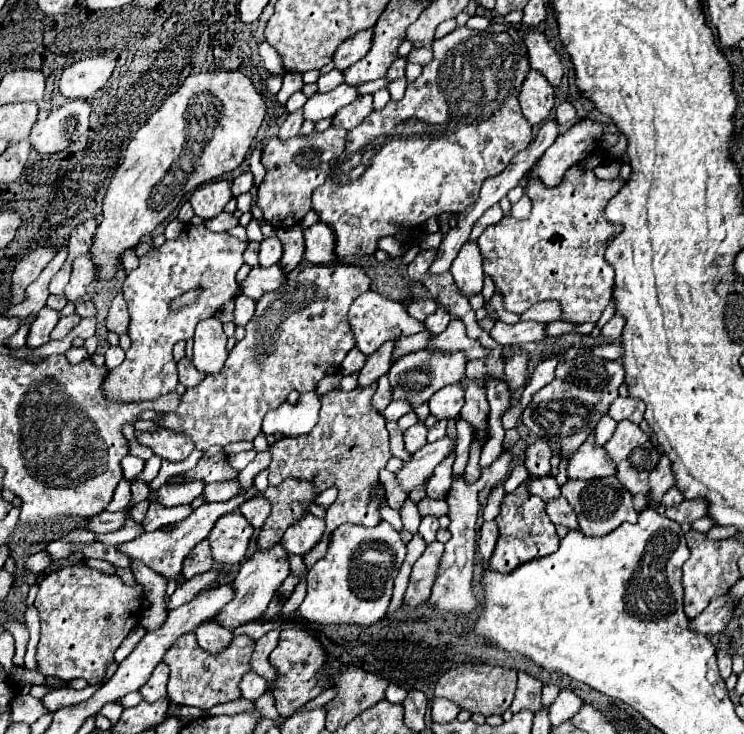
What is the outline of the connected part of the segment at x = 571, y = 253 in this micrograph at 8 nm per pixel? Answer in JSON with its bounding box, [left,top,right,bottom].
[478,165,624,323]

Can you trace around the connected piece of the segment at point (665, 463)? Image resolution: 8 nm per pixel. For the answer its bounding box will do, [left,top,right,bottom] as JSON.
[648,455,674,503]

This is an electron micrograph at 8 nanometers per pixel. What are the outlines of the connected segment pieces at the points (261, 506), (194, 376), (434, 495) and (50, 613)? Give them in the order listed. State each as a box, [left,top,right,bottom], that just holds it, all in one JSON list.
[[240,495,270,529],[178,357,206,387],[426,451,456,499],[34,565,140,685]]

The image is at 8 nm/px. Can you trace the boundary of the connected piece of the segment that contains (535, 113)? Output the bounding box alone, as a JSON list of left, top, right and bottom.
[520,71,554,125]

